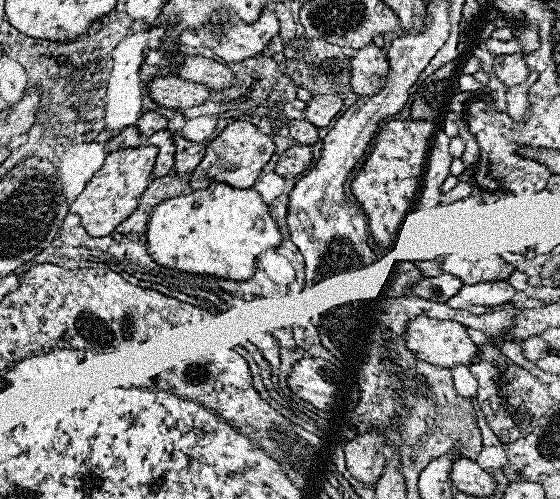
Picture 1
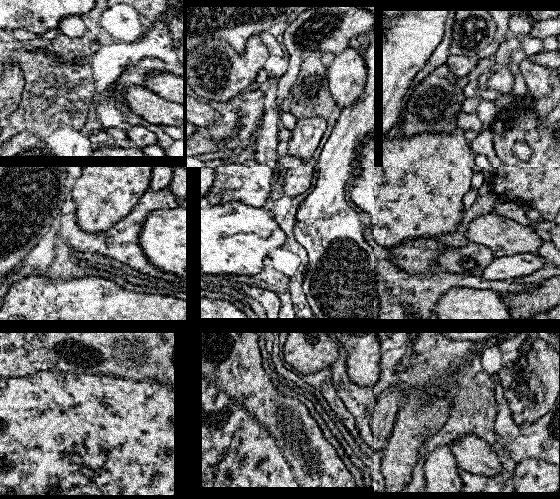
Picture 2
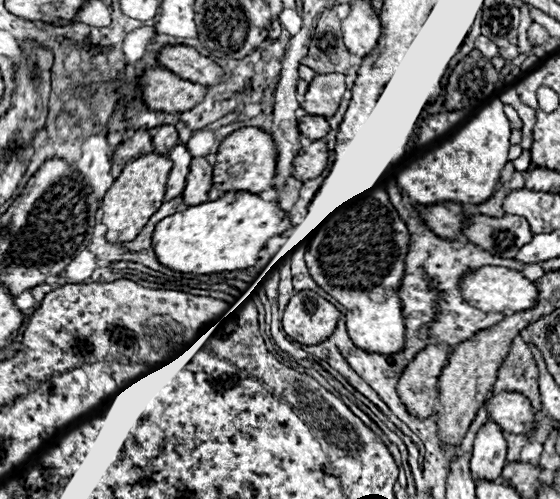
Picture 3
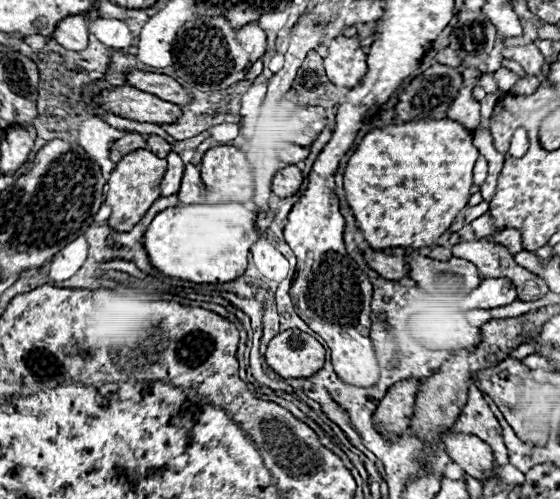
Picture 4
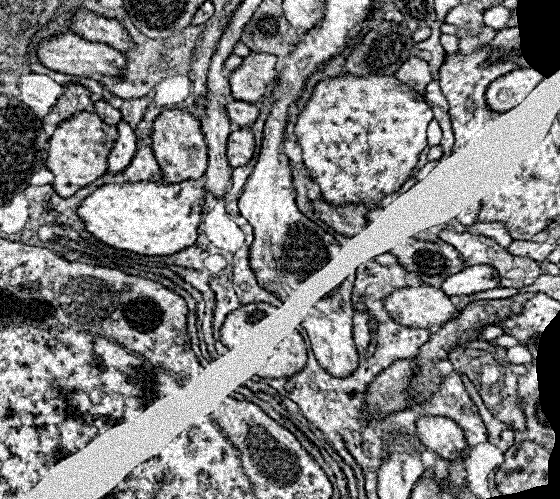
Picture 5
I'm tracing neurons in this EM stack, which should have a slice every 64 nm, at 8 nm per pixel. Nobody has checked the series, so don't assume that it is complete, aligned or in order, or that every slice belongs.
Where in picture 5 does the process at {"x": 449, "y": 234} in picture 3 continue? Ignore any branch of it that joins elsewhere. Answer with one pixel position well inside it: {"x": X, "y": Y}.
{"x": 352, "y": 220}

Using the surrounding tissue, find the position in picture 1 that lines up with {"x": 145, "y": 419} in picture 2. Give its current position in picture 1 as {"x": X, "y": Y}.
{"x": 153, "y": 429}

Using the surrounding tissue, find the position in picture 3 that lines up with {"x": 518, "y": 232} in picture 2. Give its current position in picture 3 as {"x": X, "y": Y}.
{"x": 557, "y": 204}

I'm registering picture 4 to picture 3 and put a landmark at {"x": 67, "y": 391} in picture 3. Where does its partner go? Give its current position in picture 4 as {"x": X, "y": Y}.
{"x": 26, "y": 408}

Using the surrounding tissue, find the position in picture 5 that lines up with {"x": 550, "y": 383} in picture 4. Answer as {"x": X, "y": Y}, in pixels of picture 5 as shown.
{"x": 529, "y": 361}

